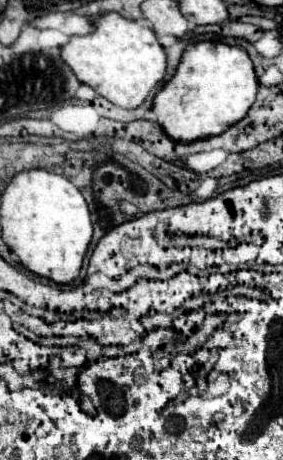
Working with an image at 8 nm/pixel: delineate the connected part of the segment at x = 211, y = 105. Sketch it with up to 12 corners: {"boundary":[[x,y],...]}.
{"boundary":[[190,44],[154,96],[180,144],[224,134],[256,100],[240,46]]}

